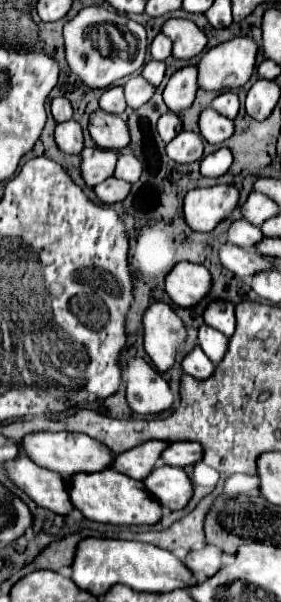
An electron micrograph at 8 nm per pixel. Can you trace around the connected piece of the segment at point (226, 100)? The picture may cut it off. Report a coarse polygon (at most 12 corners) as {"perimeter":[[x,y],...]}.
{"perimeter":[[222,92],[212,108],[226,118],[236,118],[240,108],[234,92]]}

